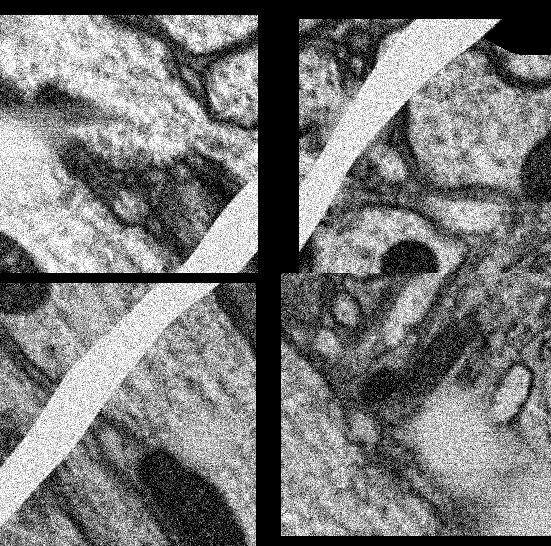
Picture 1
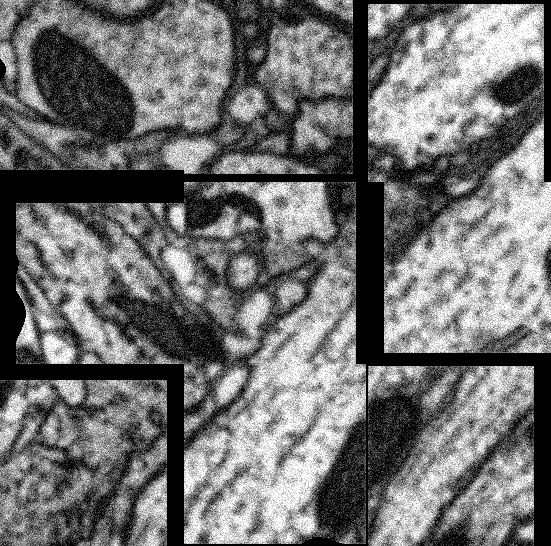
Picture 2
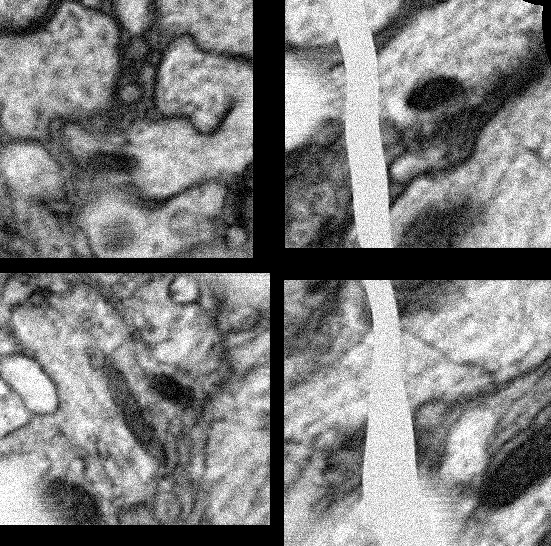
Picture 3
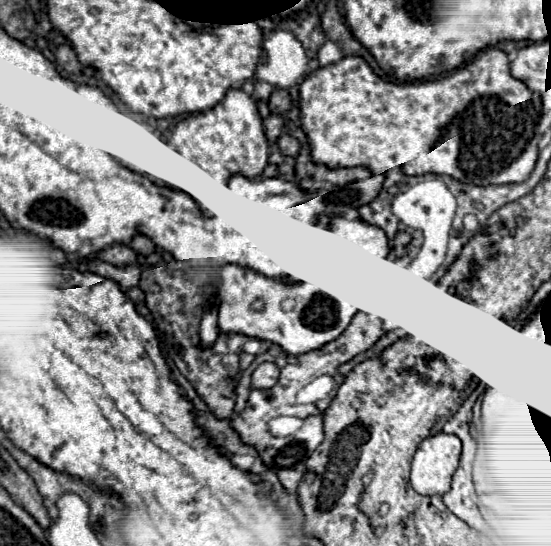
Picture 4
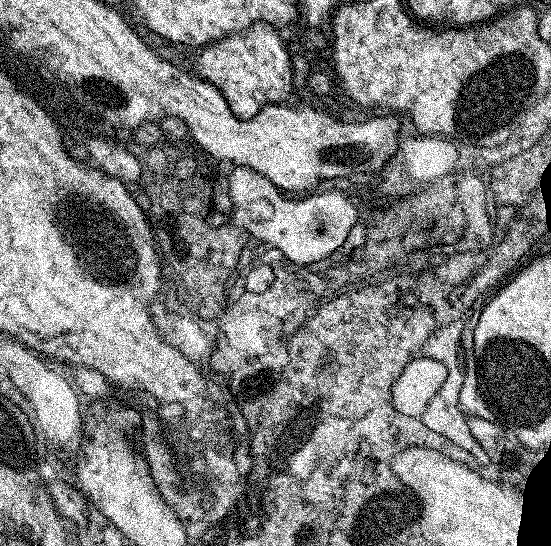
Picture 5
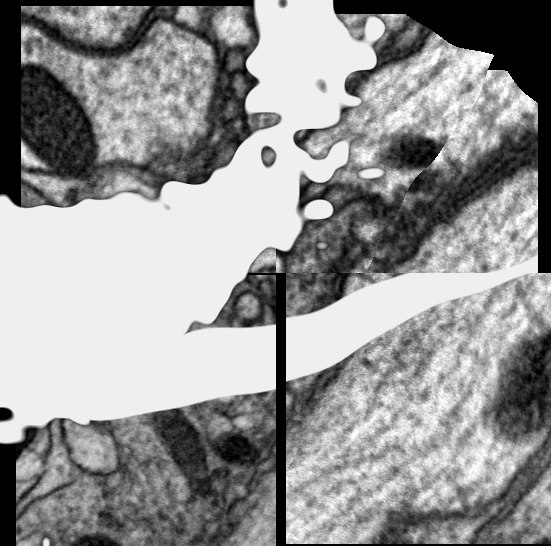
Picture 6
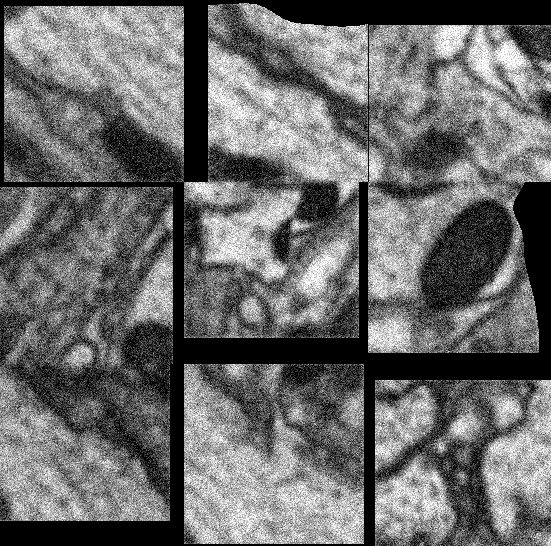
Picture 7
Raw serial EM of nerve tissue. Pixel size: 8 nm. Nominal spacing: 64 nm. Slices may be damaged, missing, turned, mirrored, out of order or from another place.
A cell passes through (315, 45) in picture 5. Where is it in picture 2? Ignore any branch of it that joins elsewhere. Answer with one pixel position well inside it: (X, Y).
(247, 10)

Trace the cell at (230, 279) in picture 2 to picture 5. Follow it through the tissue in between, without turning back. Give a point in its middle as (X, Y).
(259, 280)

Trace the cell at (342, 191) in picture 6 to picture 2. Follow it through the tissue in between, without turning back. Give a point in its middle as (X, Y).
(386, 162)

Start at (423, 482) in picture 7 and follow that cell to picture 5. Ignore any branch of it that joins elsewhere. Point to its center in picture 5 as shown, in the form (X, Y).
(252, 69)

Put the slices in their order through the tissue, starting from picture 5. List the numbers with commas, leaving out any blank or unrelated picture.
5, 3, 4, 6, 7, 1, 2

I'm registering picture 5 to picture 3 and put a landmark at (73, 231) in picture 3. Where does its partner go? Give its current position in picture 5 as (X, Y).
(367, 225)

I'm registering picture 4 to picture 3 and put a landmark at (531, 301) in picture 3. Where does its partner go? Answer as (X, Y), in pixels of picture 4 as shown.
(19, 374)

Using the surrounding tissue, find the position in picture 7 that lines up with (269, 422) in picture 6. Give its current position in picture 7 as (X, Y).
(251, 389)

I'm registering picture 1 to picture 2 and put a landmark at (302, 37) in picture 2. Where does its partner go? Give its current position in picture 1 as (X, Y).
(304, 68)

